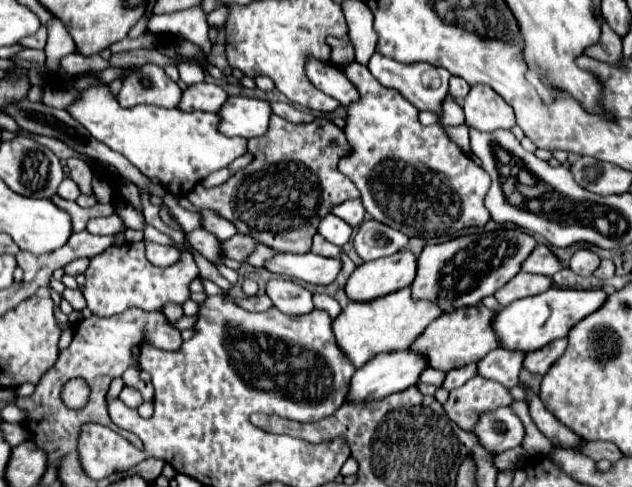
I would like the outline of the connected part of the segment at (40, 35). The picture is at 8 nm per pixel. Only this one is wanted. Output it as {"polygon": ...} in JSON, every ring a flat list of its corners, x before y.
{"polygon":[[43,25,35,35,25,37,25,39,21,41,21,45,31,47,31,49,45,49,45,43,47,43,47,25]]}

